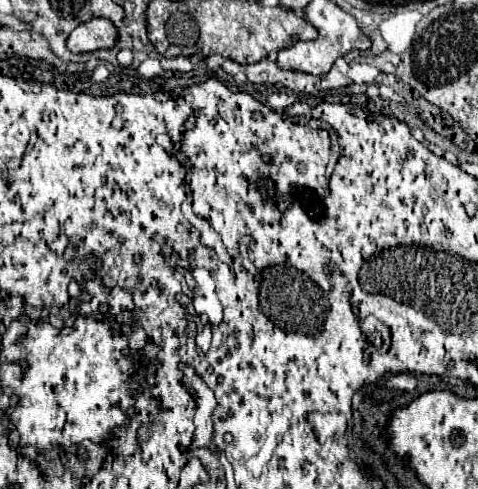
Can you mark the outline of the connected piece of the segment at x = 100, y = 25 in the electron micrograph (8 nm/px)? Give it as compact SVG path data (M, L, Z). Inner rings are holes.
M91 19L71 31L67 37L67 49L71 53L89 53L97 49L109 49L117 41L117 31L107 19Z

